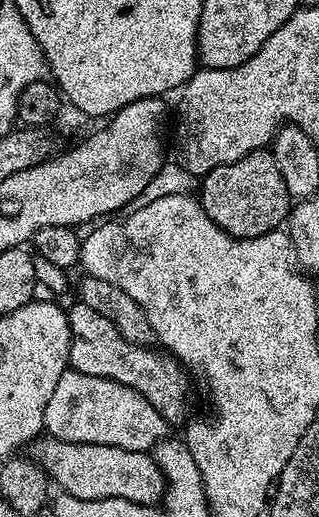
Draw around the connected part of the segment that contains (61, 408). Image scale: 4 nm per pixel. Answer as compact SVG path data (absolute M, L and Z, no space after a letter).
M68 370L61 374L61 378L57 378L57 386L53 389L53 395L51 395L49 398L49 406L45 406L45 418L43 419L43 426L46 435L57 438L58 440L64 440L65 442L85 442L86 444L96 444L97 446L121 446L121 450L151 452L155 445L168 435L167 428L169 428L169 422L137 390L133 390L129 386L125 386L116 380L110 380L109 378L97 378L93 374L81 374L80 372L74 370Z

